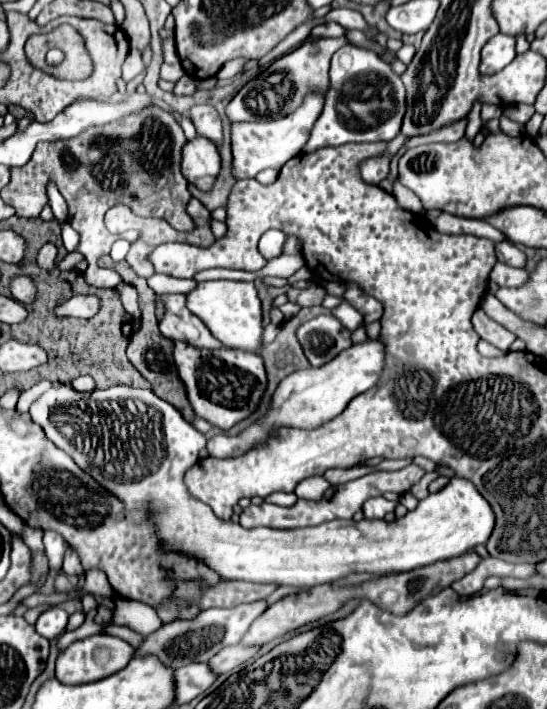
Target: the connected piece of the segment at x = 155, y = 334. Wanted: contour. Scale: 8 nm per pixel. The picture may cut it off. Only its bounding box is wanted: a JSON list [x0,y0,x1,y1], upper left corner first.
[99,255,195,423]

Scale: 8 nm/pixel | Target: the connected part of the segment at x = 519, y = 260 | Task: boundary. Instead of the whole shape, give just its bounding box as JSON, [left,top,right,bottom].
[495,241,525,267]

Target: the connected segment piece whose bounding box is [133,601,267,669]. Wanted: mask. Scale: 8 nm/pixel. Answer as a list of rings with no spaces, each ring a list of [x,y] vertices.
[[[255,601],[255,603],[247,603],[247,605],[235,605],[229,609],[207,609],[207,611],[201,611],[195,619],[189,619],[189,621],[179,619],[179,621],[167,623],[167,625],[159,627],[157,631],[145,635],[141,645],[135,649],[133,657],[155,655],[169,669],[179,669],[189,663],[205,663],[215,653],[219,653],[219,649],[237,645],[241,641],[241,637],[245,635],[245,631],[249,629],[249,625],[265,609],[267,609],[265,601]]]

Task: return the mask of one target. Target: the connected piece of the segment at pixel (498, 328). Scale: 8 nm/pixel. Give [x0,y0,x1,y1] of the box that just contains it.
[471,307,515,353]

